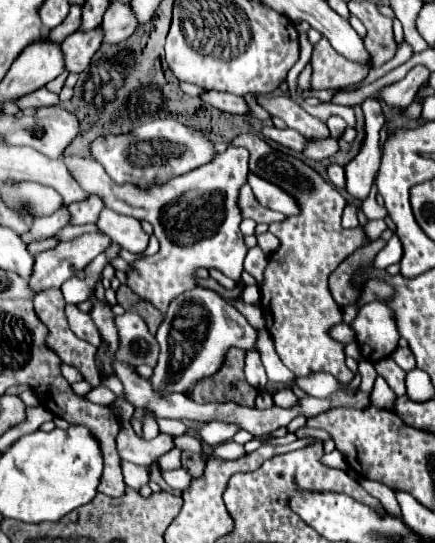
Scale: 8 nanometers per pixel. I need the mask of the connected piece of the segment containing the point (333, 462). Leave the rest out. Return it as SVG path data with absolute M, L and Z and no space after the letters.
M334 450L329 454L324 454L321 458L321 463L331 468L338 468L343 470L347 470L348 468L345 458L338 450Z

